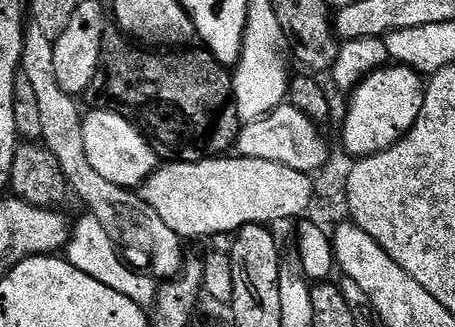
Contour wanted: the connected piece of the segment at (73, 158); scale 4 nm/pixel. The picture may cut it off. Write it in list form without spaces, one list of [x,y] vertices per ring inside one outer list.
[[[29,24],[25,28],[20,68],[20,72],[27,77],[35,96],[37,96],[39,119],[42,120],[42,142],[45,147],[50,149],[50,153],[54,153],[54,157],[58,157],[58,165],[62,165],[62,173],[66,177],[71,194],[77,195],[88,206],[85,207],[87,214],[98,217],[98,221],[102,221],[102,229],[106,229],[113,240],[129,239],[130,242],[137,243],[142,250],[148,251],[149,257],[152,258],[150,271],[157,280],[171,279],[179,272],[185,254],[180,236],[174,233],[174,229],[166,229],[162,217],[158,217],[158,213],[154,213],[154,209],[150,209],[150,205],[143,203],[135,190],[119,187],[106,181],[106,177],[102,177],[102,173],[98,173],[90,165],[90,161],[86,157],[86,145],[82,142],[82,125],[84,124],[82,110],[80,111],[79,105],[76,104],[79,102],[73,96],[67,95],[62,89],[62,85],[58,85],[58,77],[54,77],[54,41],[50,37],[46,37],[46,33],[42,33],[42,29],[38,26]]]

